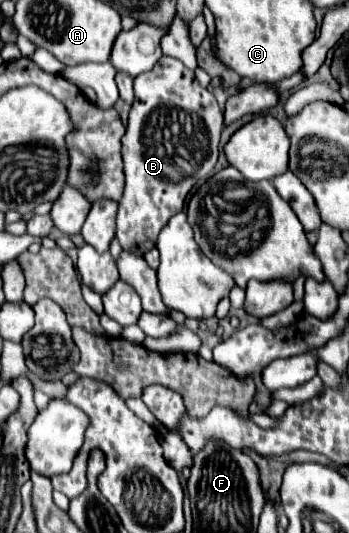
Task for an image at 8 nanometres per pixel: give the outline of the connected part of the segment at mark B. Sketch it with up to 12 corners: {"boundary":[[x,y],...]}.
{"boundary":[[162,55],[134,79],[116,237],[156,247],[214,175],[224,115]]}

